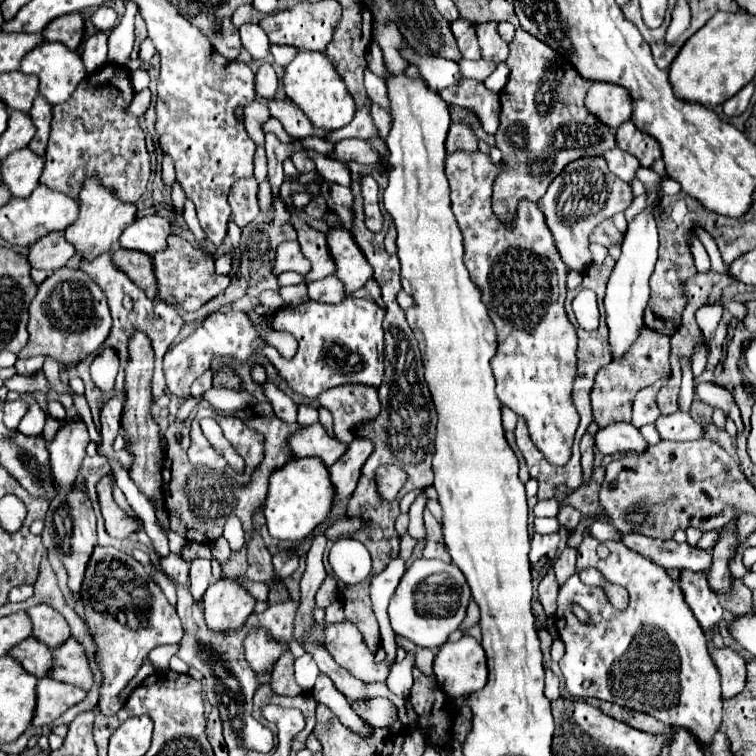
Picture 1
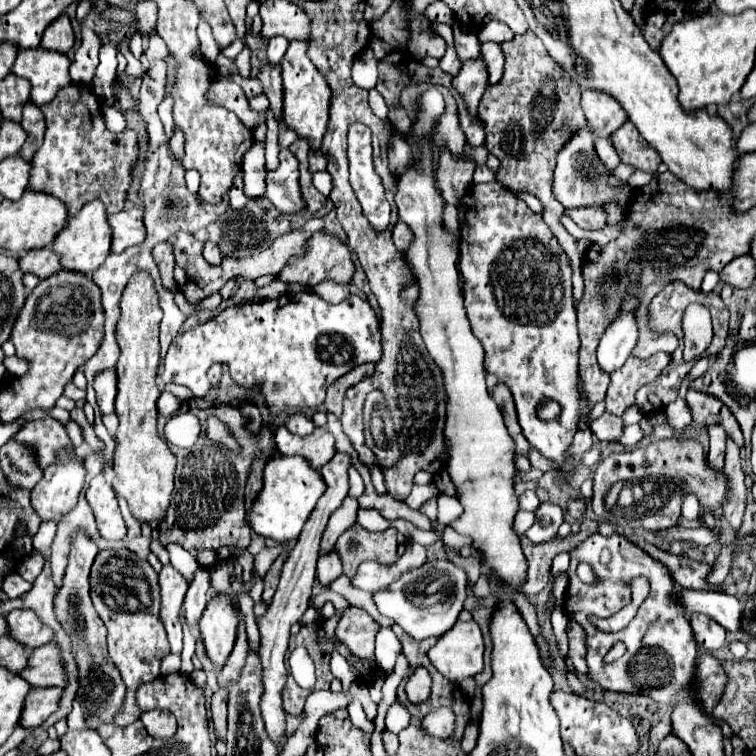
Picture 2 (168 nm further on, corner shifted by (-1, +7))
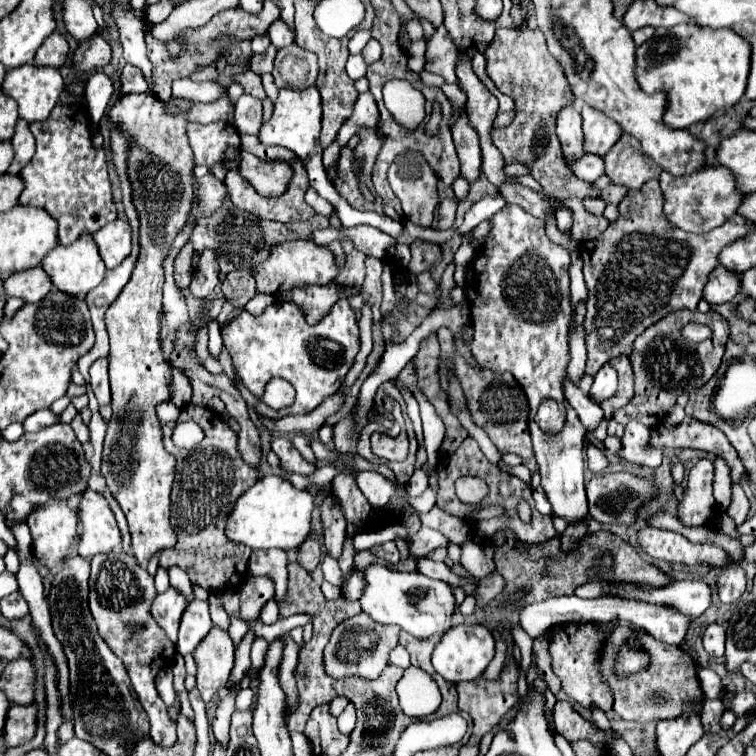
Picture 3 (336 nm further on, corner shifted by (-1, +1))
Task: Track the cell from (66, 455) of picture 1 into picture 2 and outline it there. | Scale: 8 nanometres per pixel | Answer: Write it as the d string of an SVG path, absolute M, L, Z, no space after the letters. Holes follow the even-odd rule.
M61 450L57 464L49 466L41 482L31 490L31 504L41 522L59 522L69 510L73 510L83 480L83 460L73 450Z

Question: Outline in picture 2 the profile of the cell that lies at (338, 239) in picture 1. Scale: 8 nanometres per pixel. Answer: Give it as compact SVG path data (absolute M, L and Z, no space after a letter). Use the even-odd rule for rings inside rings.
M317 232L307 240L305 252L301 256L293 256L285 264L285 268L277 274L277 278L287 282L287 284L297 282L297 284L303 284L303 286L315 286L323 280L335 280L339 284L347 284L347 282L351 282L353 272L355 272L355 266L351 262L351 254L349 254L347 246L327 232Z

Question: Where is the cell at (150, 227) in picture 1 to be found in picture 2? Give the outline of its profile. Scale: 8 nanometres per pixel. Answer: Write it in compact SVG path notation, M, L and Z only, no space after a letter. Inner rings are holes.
M127 208L109 216L109 226L111 226L111 252L115 254L141 244L147 234L143 226L141 208Z

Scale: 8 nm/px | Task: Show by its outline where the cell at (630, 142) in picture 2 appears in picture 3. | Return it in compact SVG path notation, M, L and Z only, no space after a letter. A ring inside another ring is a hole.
M623 134L605 156L605 174L613 184L625 184L635 190L647 180L659 178L661 168L643 154L641 144L633 136Z

